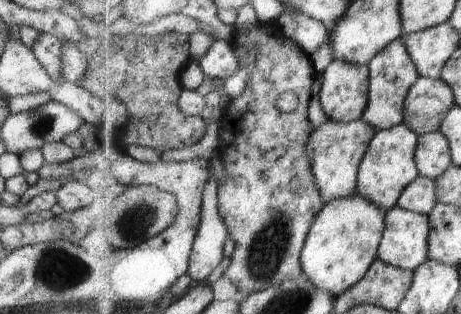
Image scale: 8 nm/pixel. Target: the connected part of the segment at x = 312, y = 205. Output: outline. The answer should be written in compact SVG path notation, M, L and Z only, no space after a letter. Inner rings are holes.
M275 22L270 23L258 23L252 30L249 31L238 31L235 30L234 40L232 40L233 48L238 46L248 46L254 48L257 52L255 58L255 69L252 74L249 74L248 84L244 94L241 97L231 100L226 108L223 110L223 114L220 119L220 131L219 131L219 142L218 142L218 154L220 155L220 161L223 165L223 177L219 184L219 212L220 216L223 217L226 226L228 227L229 236L235 244L235 249L232 257L230 266L226 269L225 275L243 292L247 295L266 290L268 287L282 284L286 281L292 280L304 280L306 278L305 272L302 270L301 265L301 254L303 248L307 242L307 236L310 232L312 223L314 222L316 215L324 208L325 203L321 197L319 188L317 187L316 179L311 171L311 160L307 153L307 140L310 138L312 131L315 129L309 119L309 106L311 97L313 94L313 86L315 84L315 74L317 70L311 61L310 56L306 51L292 38L288 37L283 33L283 30L278 27ZM289 90L293 90L298 95L300 104L299 107L293 113L282 114L275 106L274 101L283 93ZM297 181L297 187L292 190L292 182Z

